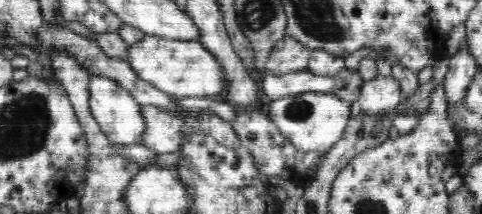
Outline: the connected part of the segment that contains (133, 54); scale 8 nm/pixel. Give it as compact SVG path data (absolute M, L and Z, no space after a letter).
M147 35L129 48L129 66L143 81L171 96L215 96L226 91L226 77L219 61L199 40L170 40Z

